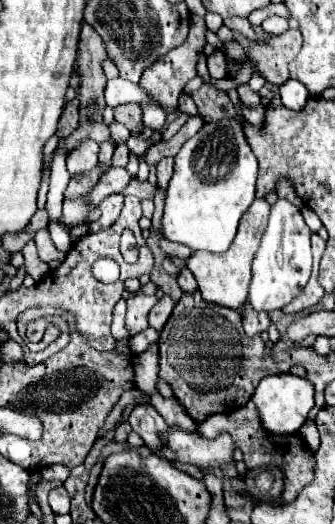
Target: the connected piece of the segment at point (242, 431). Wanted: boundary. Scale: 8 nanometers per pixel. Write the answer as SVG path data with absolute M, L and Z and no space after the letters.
M252 400L248 404L244 404L242 408L234 410L234 412L208 416L204 422L198 424L198 432L204 438L210 438L210 440L214 440L222 432L228 432L232 436L236 448L240 448L242 454L244 454L246 470L254 470L254 468L260 468L260 466L276 466L276 468L280 468L282 474L284 474L284 488L280 492L280 500L276 500L274 506L290 504L292 500L296 500L300 490L304 490L314 480L316 462L314 462L314 454L308 450L306 442L298 434L276 436L276 434L264 432L264 426L260 422L260 414L258 414L258 410L256 410Z

